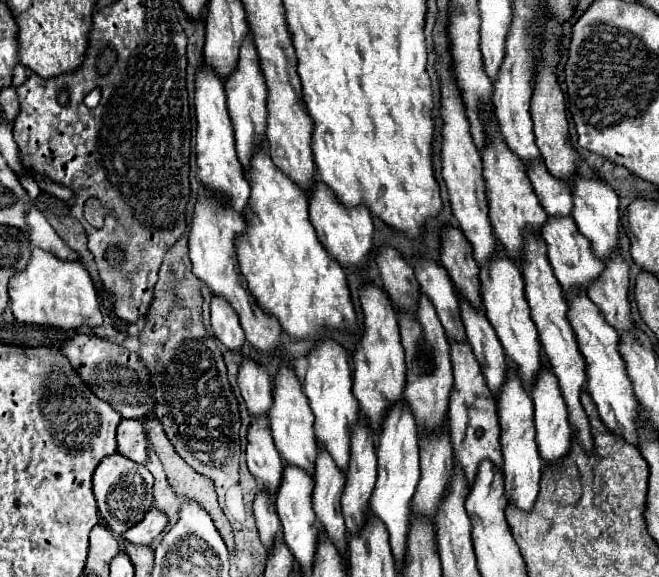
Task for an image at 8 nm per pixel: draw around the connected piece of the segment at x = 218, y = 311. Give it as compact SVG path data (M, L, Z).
M223 298L211 300L211 326L215 336L231 350L241 350L243 346L243 328L239 326L239 318L235 318L235 310L223 302Z

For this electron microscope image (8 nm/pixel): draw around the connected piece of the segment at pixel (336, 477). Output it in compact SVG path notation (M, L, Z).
M317 442L317 460L315 460L315 490L313 490L313 510L319 524L327 530L333 544L347 556L347 532L343 514L339 510L339 500L345 486L345 474L331 462L331 454L323 450Z

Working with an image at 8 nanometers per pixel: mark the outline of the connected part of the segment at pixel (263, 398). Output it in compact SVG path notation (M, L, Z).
M251 358L241 360L239 374L237 374L237 384L241 390L241 396L251 412L251 416L261 416L267 414L271 408L271 378L269 372L253 362Z

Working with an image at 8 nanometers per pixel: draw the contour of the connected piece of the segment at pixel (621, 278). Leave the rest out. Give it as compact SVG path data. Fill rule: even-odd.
M615 252L605 262L603 278L599 278L599 282L595 282L591 290L587 290L587 296L599 306L607 322L617 332L625 332L635 326L631 318L631 306L627 300L627 288L629 288L629 266L623 260L623 256Z

